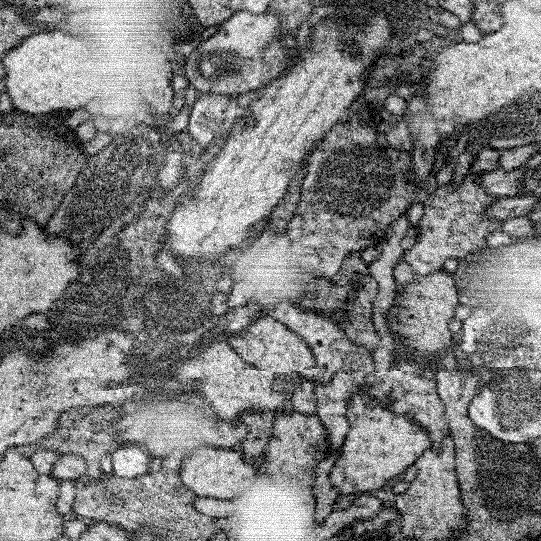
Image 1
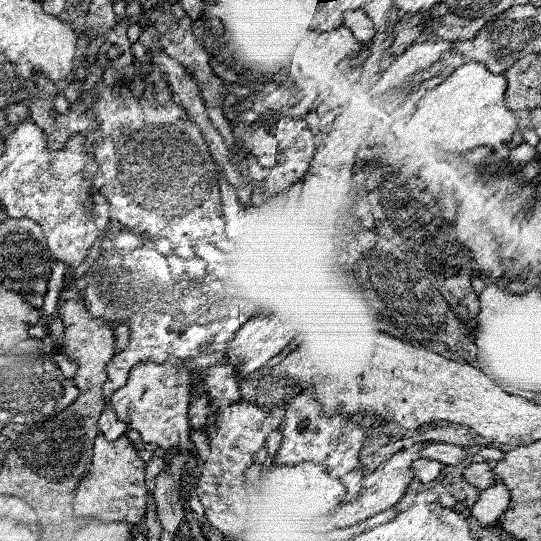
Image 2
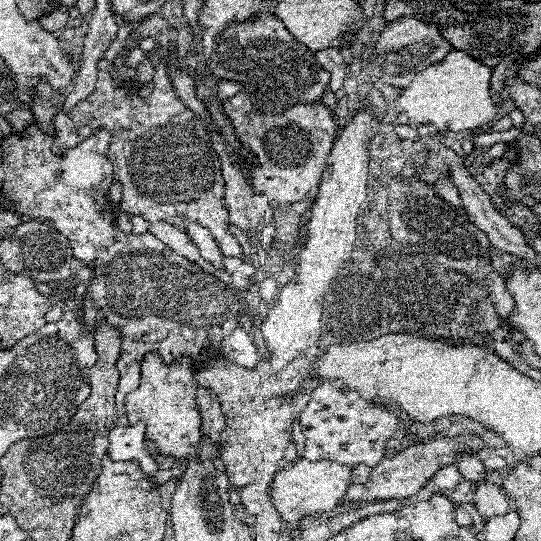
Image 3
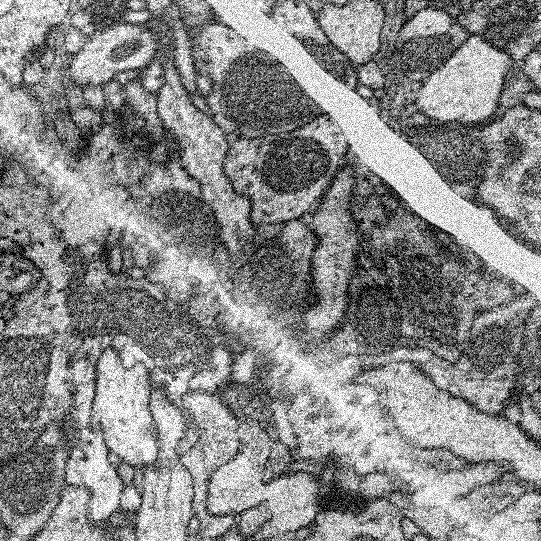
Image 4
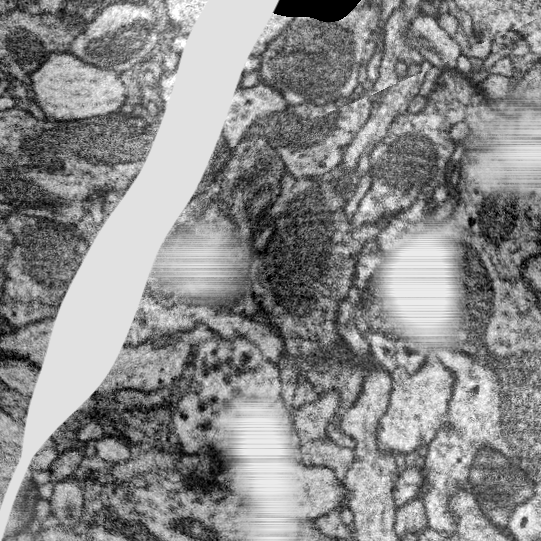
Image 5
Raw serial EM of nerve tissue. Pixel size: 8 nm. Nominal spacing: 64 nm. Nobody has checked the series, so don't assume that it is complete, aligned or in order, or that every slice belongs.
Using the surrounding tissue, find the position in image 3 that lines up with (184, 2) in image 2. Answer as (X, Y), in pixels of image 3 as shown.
(187, 12)

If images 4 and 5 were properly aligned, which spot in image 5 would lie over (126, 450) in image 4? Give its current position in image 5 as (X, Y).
(409, 448)

